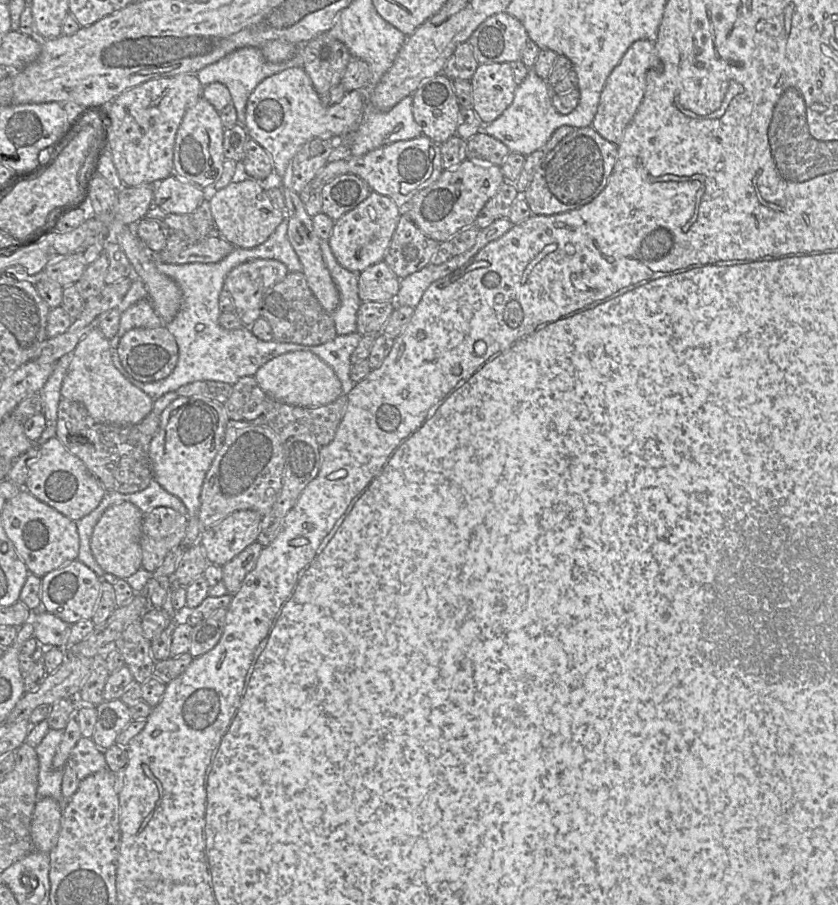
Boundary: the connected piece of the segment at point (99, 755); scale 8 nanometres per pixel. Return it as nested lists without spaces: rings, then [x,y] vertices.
[[[91,738],[79,739],[63,767],[61,792],[65,800],[73,796],[84,778],[106,768],[104,751]]]

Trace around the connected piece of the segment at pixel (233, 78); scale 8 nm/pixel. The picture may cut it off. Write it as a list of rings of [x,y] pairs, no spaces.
[[[302,45],[299,46],[297,53],[291,59],[280,63],[272,63],[266,60],[258,47],[243,47],[231,52],[217,62],[207,65],[199,70],[196,75],[203,87],[213,82],[220,82],[229,89],[232,103],[237,111],[238,123],[246,129],[246,105],[252,91],[269,76],[292,67],[303,68],[304,59],[301,47]]]

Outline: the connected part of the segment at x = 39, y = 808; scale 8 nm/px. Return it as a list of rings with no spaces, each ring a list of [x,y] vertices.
[[[51,797],[38,800],[30,824],[30,833],[36,851],[49,853],[57,843],[62,808]]]

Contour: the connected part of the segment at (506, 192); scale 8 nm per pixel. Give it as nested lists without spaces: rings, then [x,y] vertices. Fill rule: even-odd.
[[[504,181],[478,214],[475,224],[484,229],[495,220],[508,218],[514,202],[520,197],[514,183]]]

